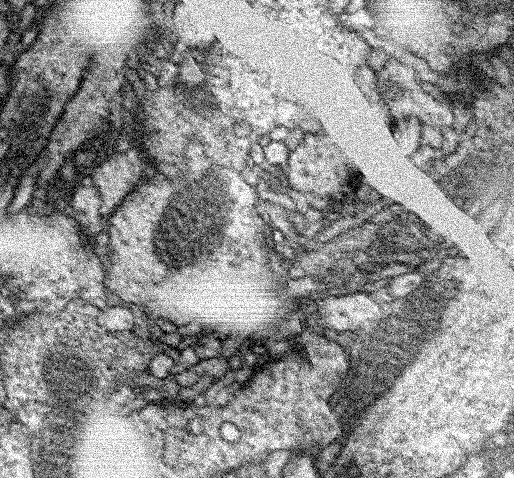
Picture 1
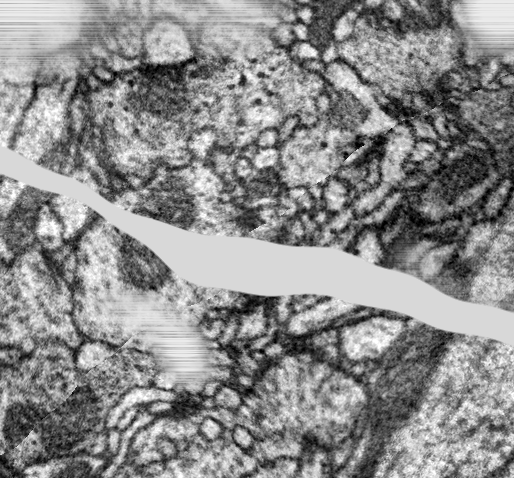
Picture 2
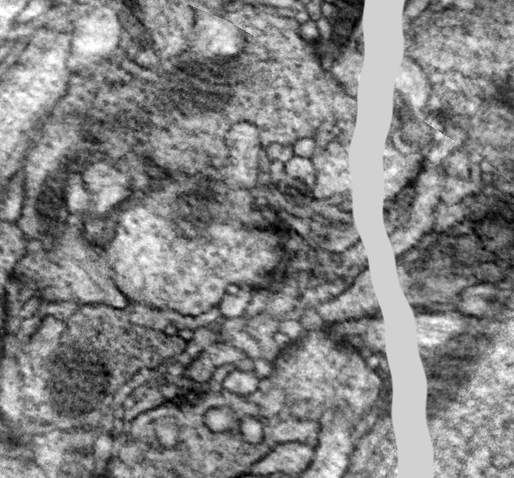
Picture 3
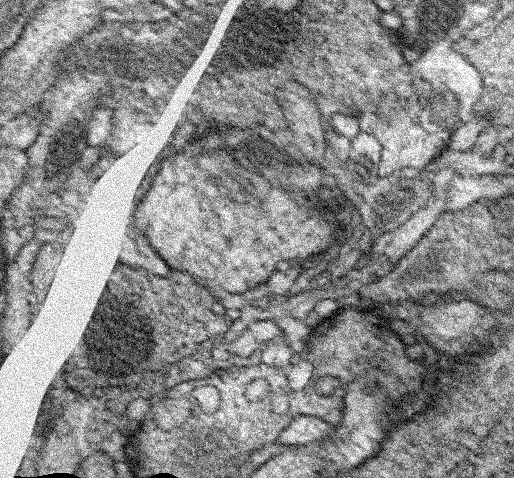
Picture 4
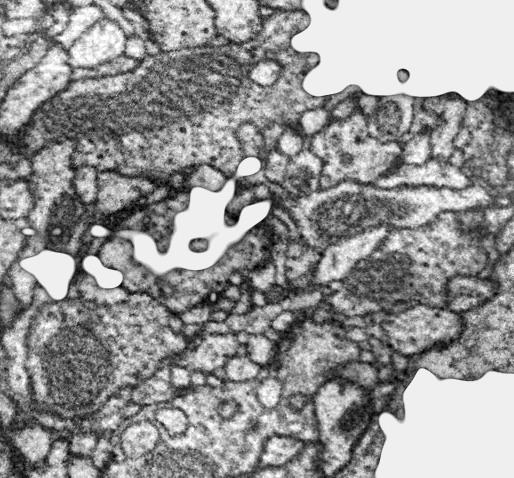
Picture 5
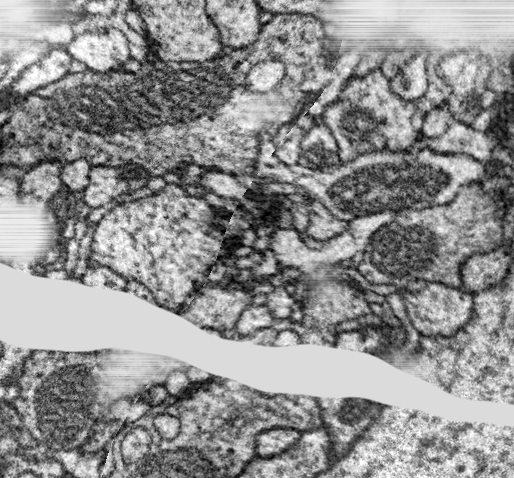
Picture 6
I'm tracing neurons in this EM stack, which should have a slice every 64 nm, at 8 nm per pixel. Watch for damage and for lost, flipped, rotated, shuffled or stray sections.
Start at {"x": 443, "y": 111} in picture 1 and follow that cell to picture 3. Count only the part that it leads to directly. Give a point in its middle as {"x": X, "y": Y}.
{"x": 403, "y": 95}

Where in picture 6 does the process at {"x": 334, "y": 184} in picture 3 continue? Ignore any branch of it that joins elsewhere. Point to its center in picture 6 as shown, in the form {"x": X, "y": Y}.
{"x": 369, "y": 117}

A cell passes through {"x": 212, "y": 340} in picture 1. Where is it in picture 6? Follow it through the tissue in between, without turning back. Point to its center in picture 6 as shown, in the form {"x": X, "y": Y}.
{"x": 280, "y": 301}

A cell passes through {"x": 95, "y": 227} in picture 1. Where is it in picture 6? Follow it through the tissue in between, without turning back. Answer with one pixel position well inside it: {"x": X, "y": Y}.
{"x": 76, "y": 175}

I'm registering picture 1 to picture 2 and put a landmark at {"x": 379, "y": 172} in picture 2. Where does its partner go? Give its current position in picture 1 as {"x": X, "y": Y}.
{"x": 354, "y": 205}

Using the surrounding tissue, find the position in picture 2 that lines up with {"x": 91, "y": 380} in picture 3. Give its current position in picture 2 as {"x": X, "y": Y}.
{"x": 78, "y": 409}

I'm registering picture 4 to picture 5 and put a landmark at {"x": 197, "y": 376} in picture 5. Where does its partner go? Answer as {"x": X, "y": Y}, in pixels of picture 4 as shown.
{"x": 235, "y": 358}

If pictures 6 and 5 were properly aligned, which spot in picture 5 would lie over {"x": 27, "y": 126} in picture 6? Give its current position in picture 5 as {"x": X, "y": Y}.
{"x": 28, "y": 137}

